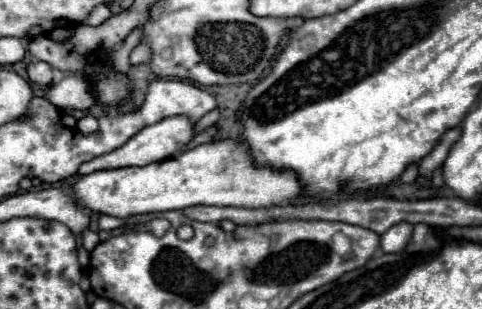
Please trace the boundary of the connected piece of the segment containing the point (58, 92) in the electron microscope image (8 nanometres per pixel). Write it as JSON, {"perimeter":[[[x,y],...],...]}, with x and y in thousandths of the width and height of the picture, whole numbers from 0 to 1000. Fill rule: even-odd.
{"perimeter":[[[154,243],[137,249],[124,269],[112,269],[100,301],[100,327],[116,340],[124,359],[137,353],[187,353],[199,333],[199,314],[183,294],[183,256]]]}

